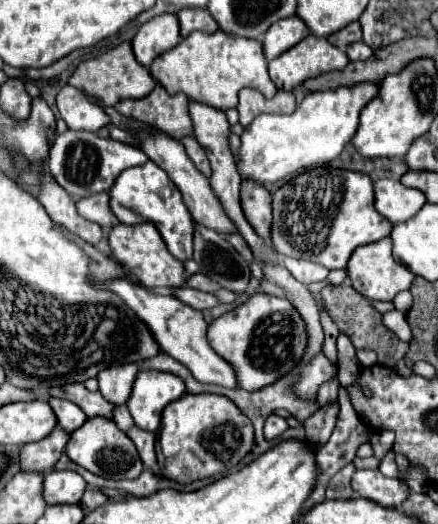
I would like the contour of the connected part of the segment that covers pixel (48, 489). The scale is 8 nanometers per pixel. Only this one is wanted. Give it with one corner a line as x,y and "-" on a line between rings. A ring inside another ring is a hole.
50,470
44,474
42,498
48,506
54,504
80,504
86,482
78,472

